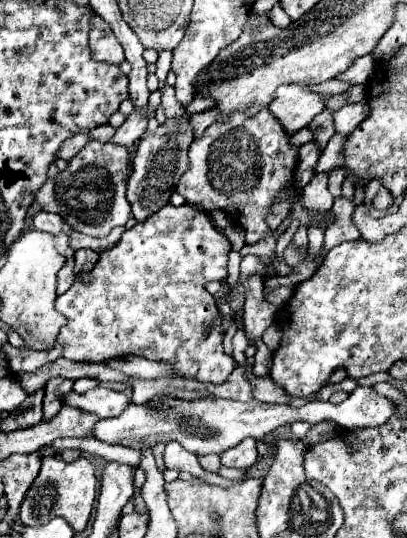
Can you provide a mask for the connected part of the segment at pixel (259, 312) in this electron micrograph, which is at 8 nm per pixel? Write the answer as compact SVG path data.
M249 275L241 279L245 287L245 325L247 325L247 337L249 343L253 345L255 339L263 335L263 331L275 321L277 307L271 305L269 301L263 299L263 277L259 275Z

